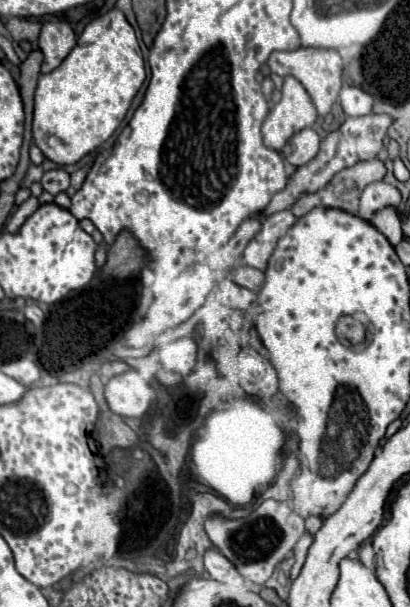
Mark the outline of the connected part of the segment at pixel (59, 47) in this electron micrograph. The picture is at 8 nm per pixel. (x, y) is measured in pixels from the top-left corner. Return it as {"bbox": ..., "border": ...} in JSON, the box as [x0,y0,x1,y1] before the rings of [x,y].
{"bbox":[38,20,76,72],"border":[[[66,20],[46,22],[38,36],[38,50],[44,54],[42,72],[52,72],[62,64],[62,60],[70,54],[76,44],[76,34]]]}

